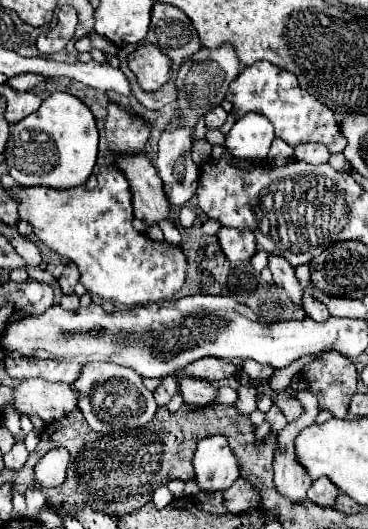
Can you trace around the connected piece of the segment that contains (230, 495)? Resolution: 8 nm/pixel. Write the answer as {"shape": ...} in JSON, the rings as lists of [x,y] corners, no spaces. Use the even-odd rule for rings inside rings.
{"shape":[[[246,479],[234,481],[234,485],[230,489],[226,489],[222,495],[224,495],[224,505],[230,513],[244,513],[250,507],[260,505],[258,489],[252,487]]]}

